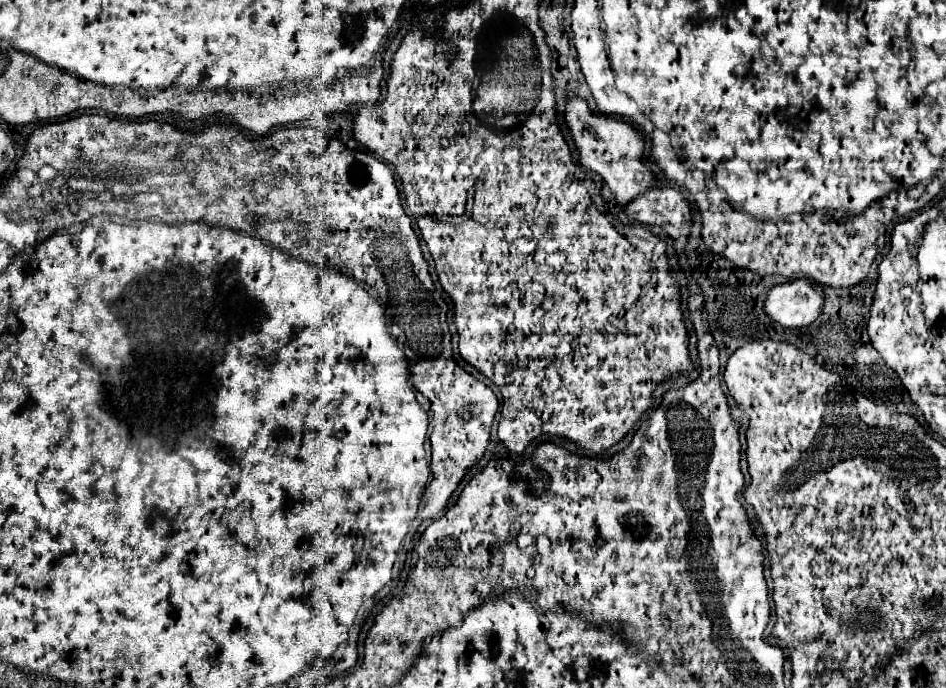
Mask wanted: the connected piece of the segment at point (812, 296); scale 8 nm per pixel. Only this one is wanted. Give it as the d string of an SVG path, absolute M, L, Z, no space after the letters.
M795 279L769 289L763 311L783 327L799 329L813 323L821 313L823 297L807 279Z

